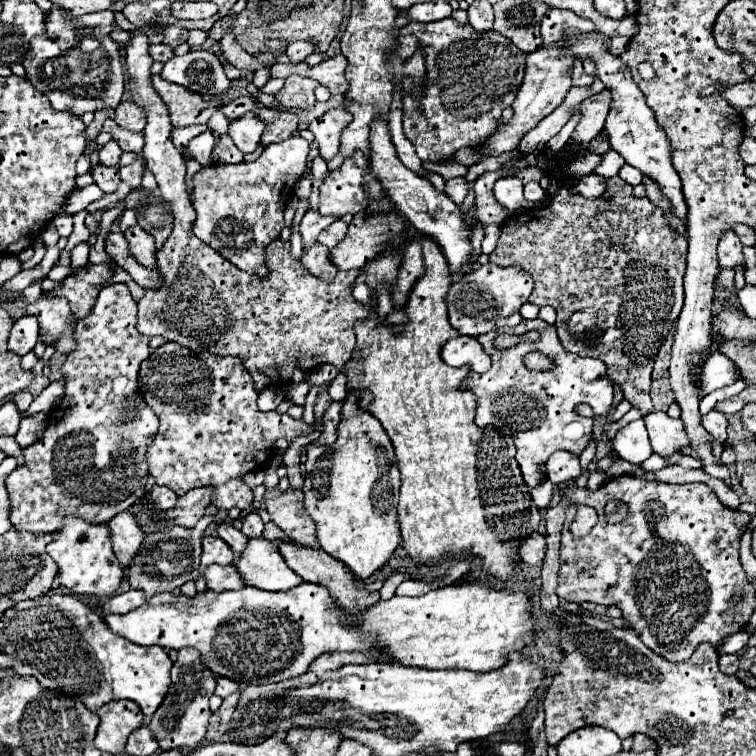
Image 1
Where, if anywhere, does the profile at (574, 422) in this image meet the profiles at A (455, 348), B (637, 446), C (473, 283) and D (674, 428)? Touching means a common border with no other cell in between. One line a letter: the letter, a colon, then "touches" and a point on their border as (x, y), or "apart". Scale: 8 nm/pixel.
A: touches (485, 353)
B: apart
C: touches (488, 331)
D: apart

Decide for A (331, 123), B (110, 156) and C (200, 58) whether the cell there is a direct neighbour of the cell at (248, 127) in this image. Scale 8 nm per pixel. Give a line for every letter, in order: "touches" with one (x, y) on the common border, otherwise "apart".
A: apart
B: apart
C: apart

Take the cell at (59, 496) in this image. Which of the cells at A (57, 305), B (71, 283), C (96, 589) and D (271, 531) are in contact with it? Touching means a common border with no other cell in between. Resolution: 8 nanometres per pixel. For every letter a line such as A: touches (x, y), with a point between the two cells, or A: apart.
A: touches (75, 339)
B: touches (95, 303)
C: touches (81, 519)
D: apart

